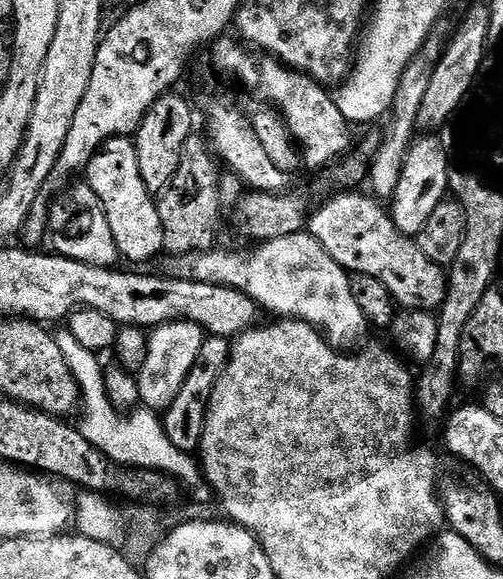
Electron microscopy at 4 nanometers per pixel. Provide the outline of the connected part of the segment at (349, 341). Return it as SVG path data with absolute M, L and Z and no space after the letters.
M292 237L285 239L271 239L256 246L257 249L251 255L243 255L233 251L219 251L212 249L207 252L193 252L184 256L166 256L162 272L166 276L178 279L192 279L197 282L207 282L215 285L232 287L250 296L258 306L277 312L278 316L296 318L307 322L312 326L322 329L328 342L338 350L353 351L362 348L371 324L356 303L352 293L350 274L344 270L329 253L325 252L318 240L312 237Z

